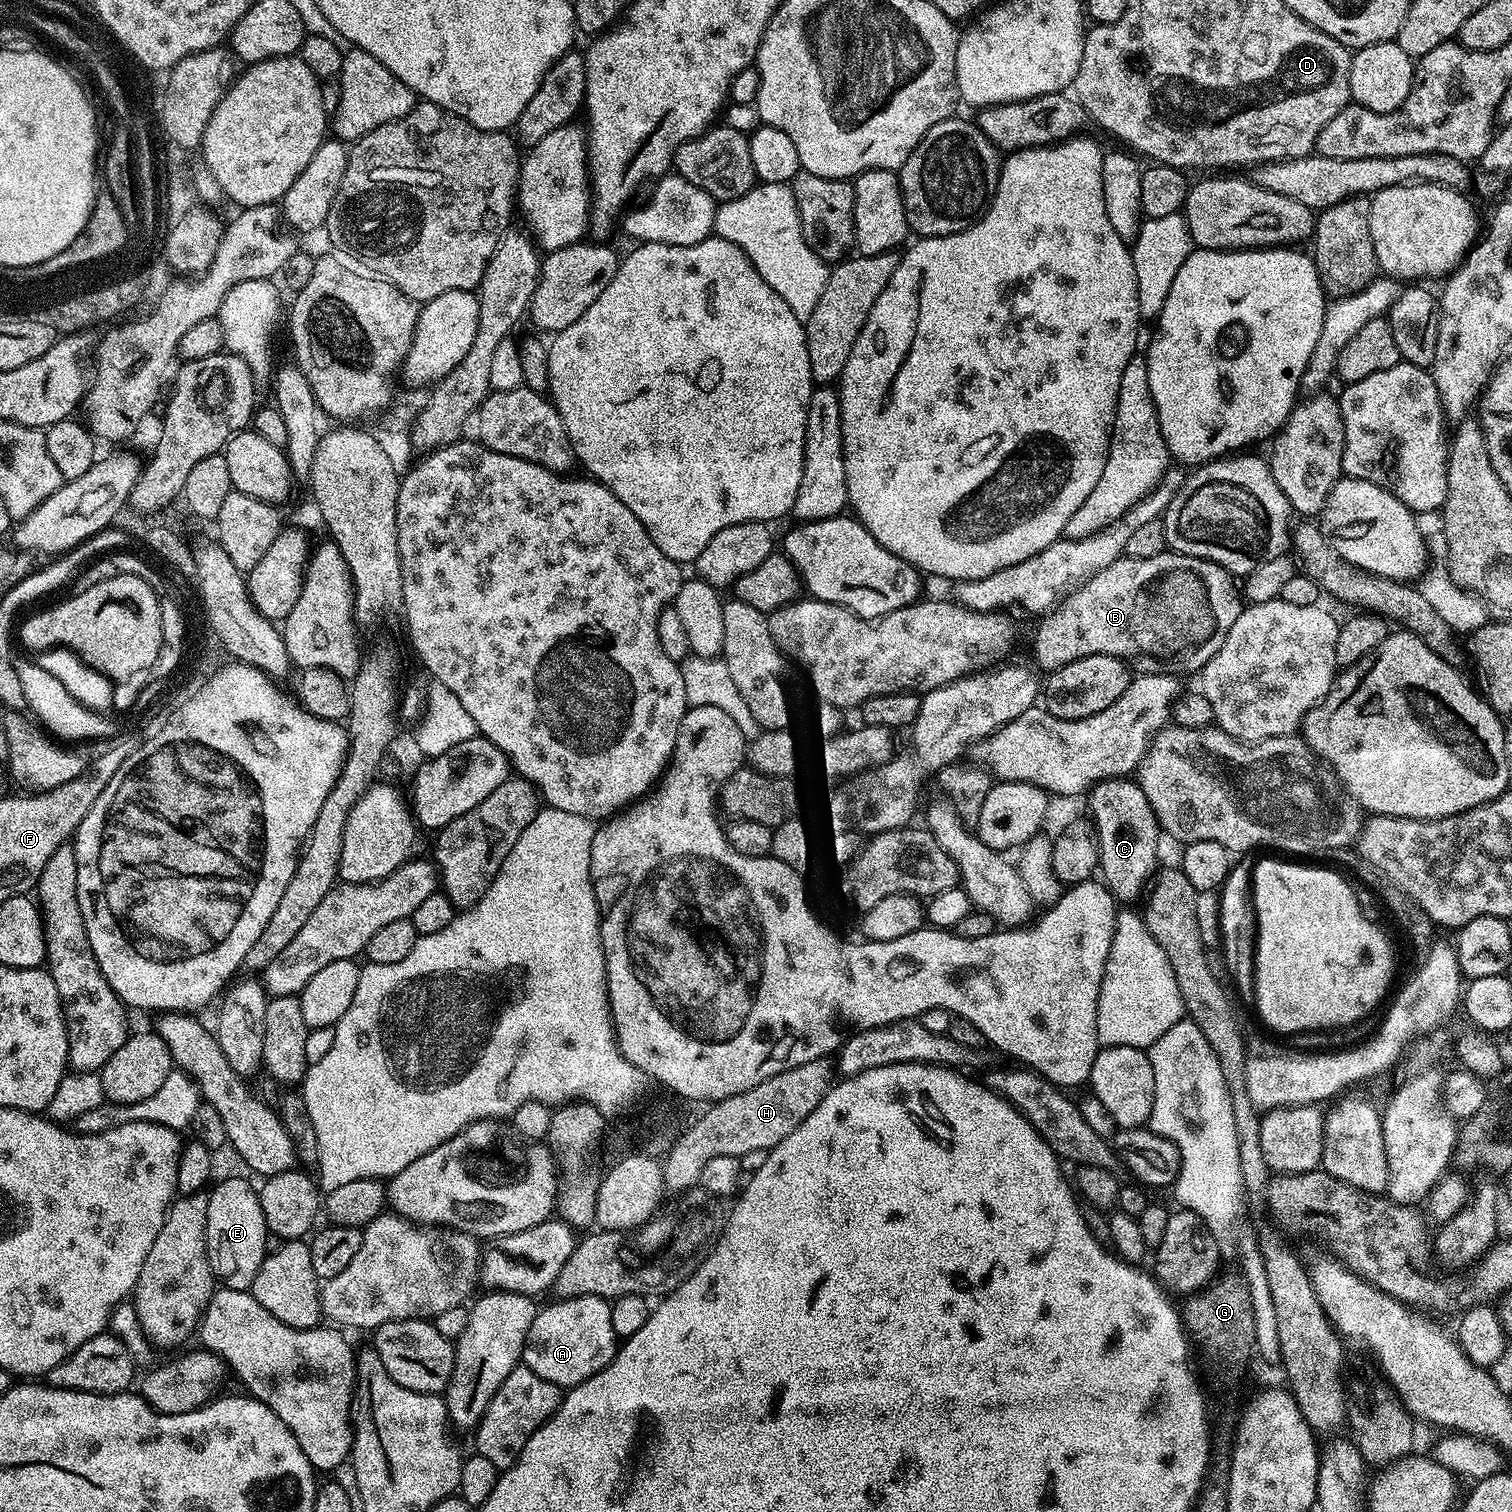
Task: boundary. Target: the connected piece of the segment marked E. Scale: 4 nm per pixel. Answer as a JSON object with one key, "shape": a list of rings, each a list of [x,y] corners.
{"shape":[[[232,1176],[221,1184],[215,1184],[207,1193],[204,1246],[208,1250],[208,1261],[213,1277],[223,1287],[247,1292],[254,1282],[254,1274],[258,1274],[258,1266],[262,1266],[270,1241],[260,1198],[257,1189],[252,1189],[240,1176]]]}

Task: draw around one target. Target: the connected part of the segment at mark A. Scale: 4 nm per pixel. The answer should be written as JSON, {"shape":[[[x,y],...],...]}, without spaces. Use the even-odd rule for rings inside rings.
{"shape":[[[575,1296],[569,1300],[563,1298],[555,1301],[557,1304],[548,1304],[537,1311],[534,1322],[526,1334],[522,1363],[538,1378],[546,1378],[546,1382],[554,1382],[561,1390],[573,1388],[575,1384],[586,1382],[598,1370],[602,1370],[616,1357],[618,1337],[614,1334],[614,1325],[610,1322],[611,1303],[603,1296]]]}

